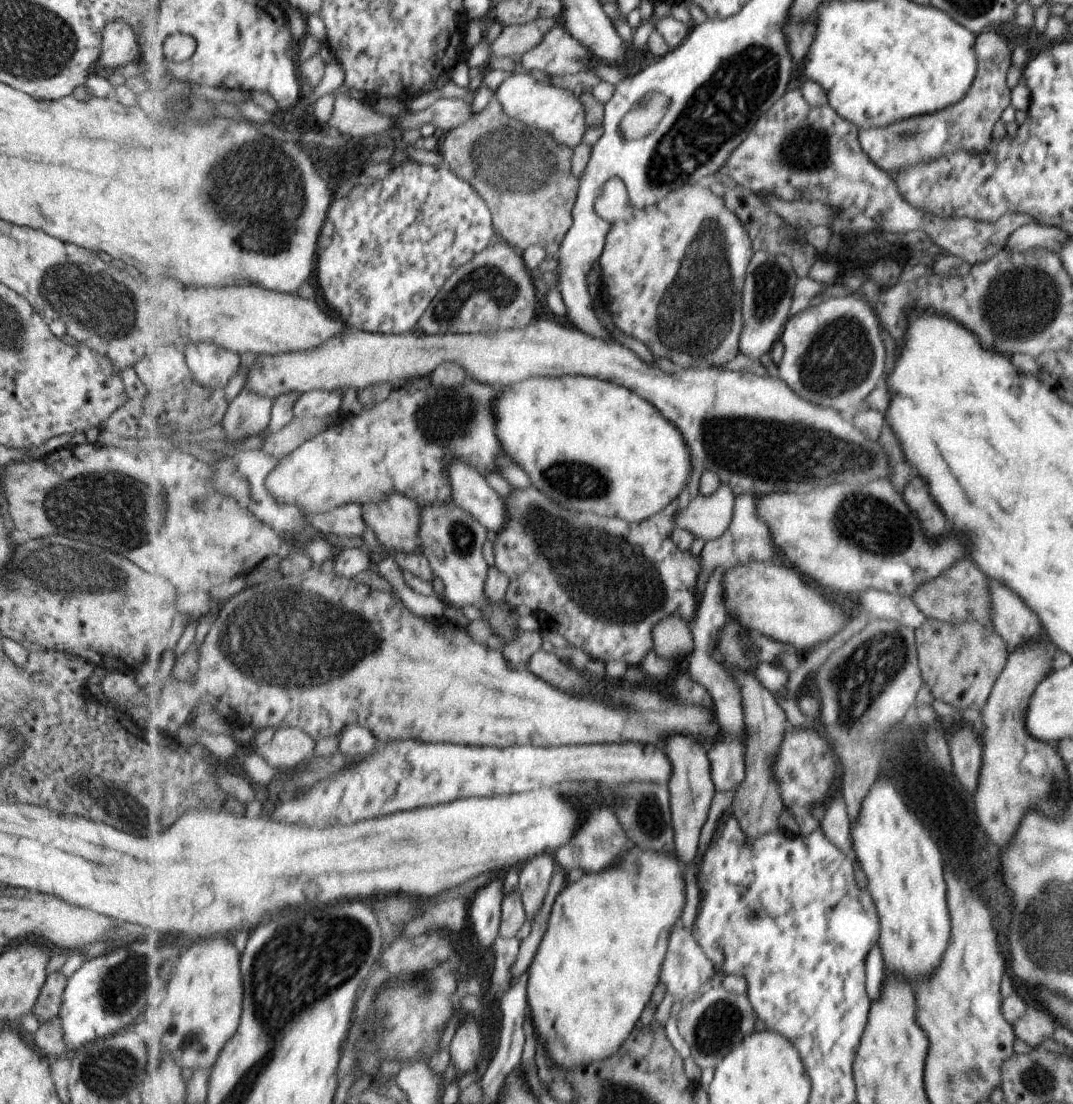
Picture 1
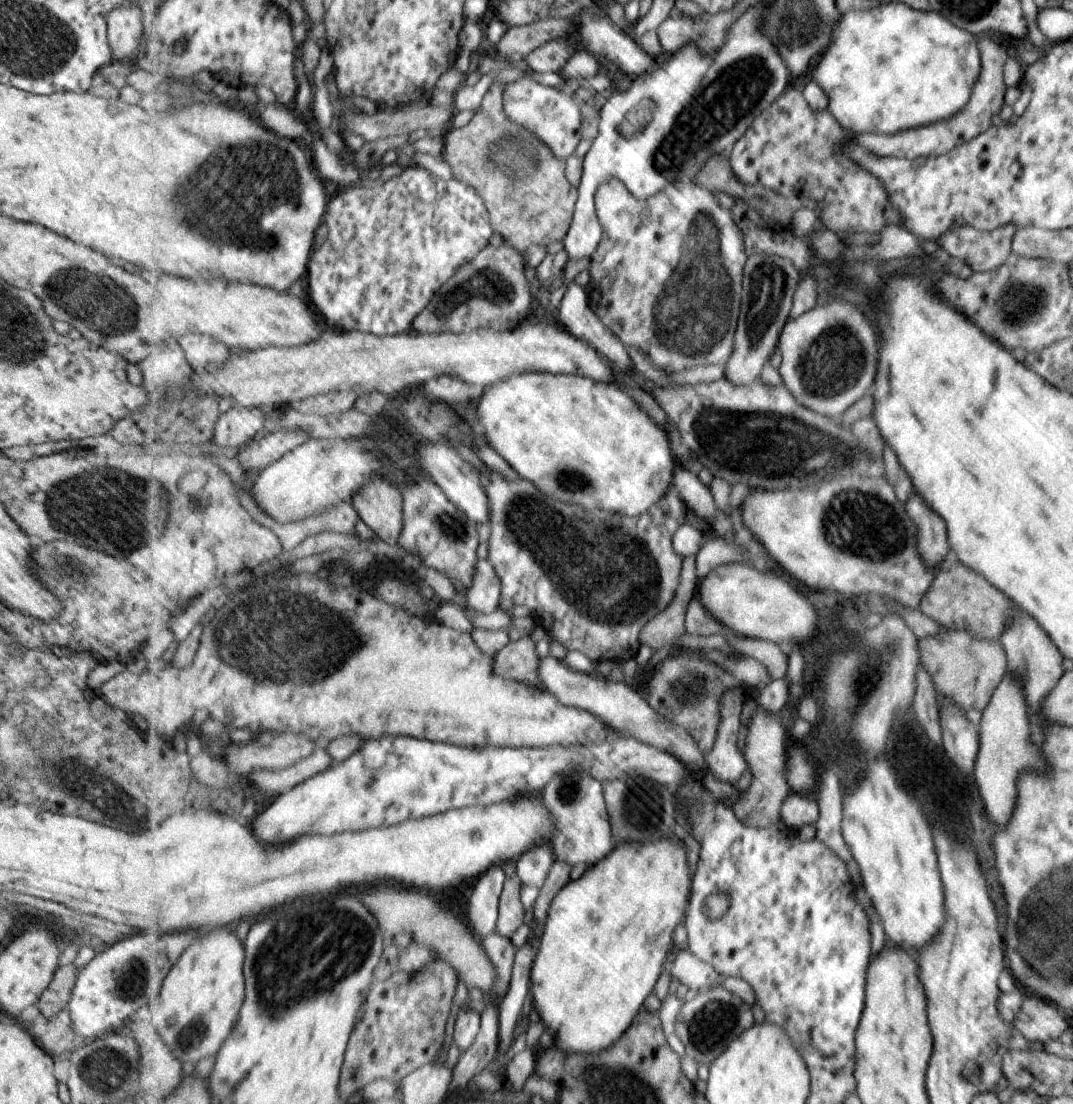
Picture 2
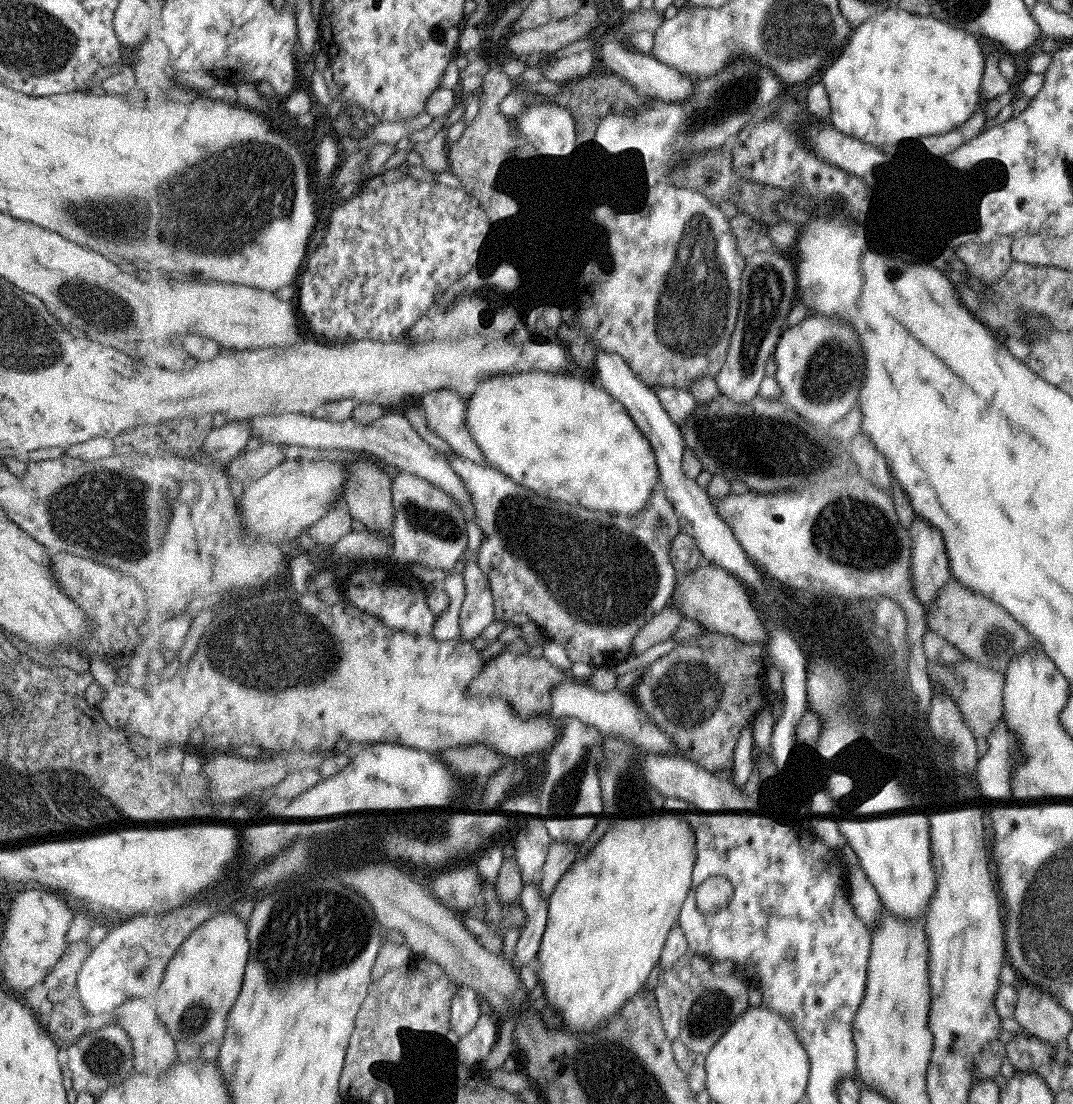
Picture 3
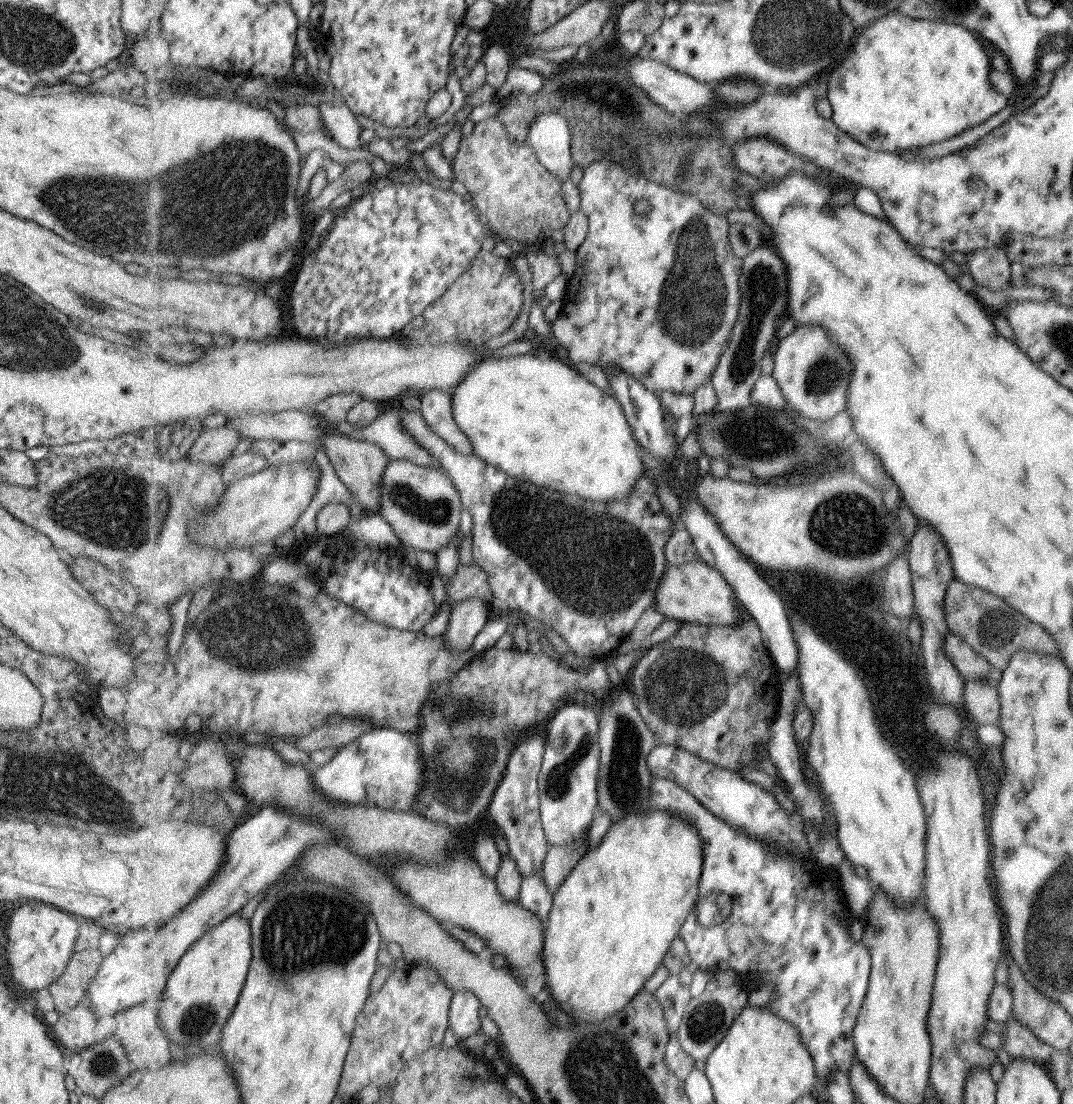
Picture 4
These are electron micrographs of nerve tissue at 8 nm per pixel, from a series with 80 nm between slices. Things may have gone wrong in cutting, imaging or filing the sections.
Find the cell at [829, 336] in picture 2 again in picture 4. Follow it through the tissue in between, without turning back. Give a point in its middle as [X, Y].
[815, 375]

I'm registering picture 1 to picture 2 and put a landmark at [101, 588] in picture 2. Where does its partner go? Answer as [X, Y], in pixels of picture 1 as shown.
[101, 588]

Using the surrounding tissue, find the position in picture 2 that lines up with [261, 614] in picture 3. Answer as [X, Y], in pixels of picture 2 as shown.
[261, 604]

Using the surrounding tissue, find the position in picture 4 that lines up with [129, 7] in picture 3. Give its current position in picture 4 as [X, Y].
[129, 6]

